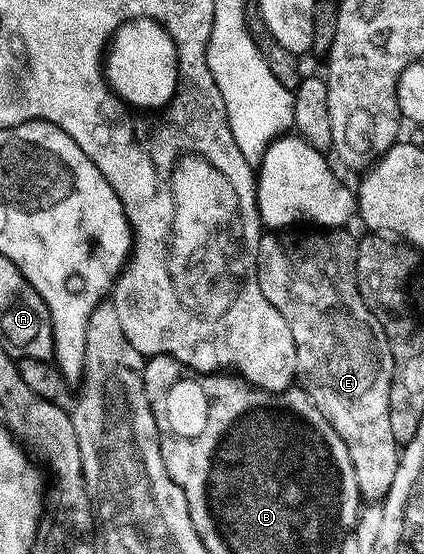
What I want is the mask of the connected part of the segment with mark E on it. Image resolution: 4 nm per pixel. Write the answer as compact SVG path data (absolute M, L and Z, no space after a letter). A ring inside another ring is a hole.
M328 228L323 232L304 232L308 234L296 234L300 232L264 232L260 235L258 244L258 256L256 257L256 275L258 284L262 288L262 296L282 312L282 320L290 324L290 336L294 336L296 345L296 378L299 389L304 390L310 396L310 400L326 416L326 420L342 436L346 448L350 452L350 460L354 460L354 476L358 476L358 488L361 499L377 498L383 500L388 497L390 484L394 484L394 472L400 463L401 451L398 443L394 440L394 432L390 432L390 400L394 397L394 375L396 372L396 360L392 357L392 349L388 343L386 332L382 324L371 315L370 310L363 303L363 298L359 294L359 284L356 280L356 254L357 239L351 233L340 228Z

